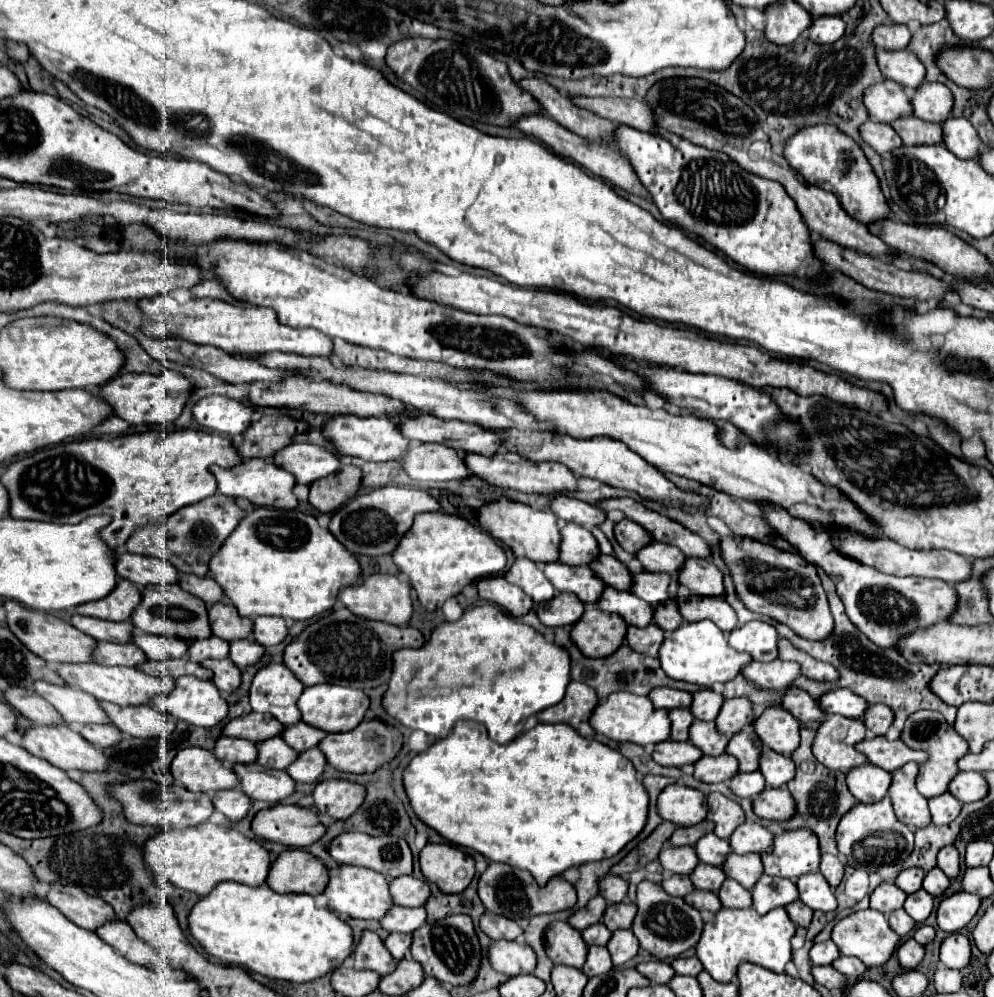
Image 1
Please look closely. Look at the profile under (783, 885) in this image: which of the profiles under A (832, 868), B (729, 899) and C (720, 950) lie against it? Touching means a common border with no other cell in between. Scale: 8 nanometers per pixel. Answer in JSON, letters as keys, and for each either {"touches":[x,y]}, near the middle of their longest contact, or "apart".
{"A":"apart","B":{"touches":[752,898]},"C":{"touches":[767,911]}}

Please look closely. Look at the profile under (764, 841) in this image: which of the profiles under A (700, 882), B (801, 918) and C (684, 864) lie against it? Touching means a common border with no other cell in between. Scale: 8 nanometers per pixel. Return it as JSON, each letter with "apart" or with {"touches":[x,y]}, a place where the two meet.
{"A":"apart","B":"apart","C":"apart"}

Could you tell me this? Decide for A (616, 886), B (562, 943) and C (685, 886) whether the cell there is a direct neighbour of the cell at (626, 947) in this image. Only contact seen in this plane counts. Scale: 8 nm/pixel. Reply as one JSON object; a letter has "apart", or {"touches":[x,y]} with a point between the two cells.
{"A":"apart","B":"apart","C":"apart"}

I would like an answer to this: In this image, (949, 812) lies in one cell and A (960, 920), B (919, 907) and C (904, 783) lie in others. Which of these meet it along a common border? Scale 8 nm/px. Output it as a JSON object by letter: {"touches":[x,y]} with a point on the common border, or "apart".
{"A":"apart","B":"apart","C":{"touches":[929,810]}}

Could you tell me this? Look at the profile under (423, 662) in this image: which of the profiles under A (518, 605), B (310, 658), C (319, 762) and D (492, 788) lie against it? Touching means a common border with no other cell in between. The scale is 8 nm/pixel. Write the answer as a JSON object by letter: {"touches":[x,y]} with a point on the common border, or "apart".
{"A":{"touches":[507,613]},"B":{"touches":[400,650]},"C":"apart","D":{"touches":[484,727]}}

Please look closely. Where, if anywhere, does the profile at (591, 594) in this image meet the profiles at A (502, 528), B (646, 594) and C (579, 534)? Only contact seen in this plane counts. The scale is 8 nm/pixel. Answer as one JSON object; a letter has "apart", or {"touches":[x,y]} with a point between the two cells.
{"A":{"touches":[550,563]},"B":"apart","C":{"touches":[572,564]}}

